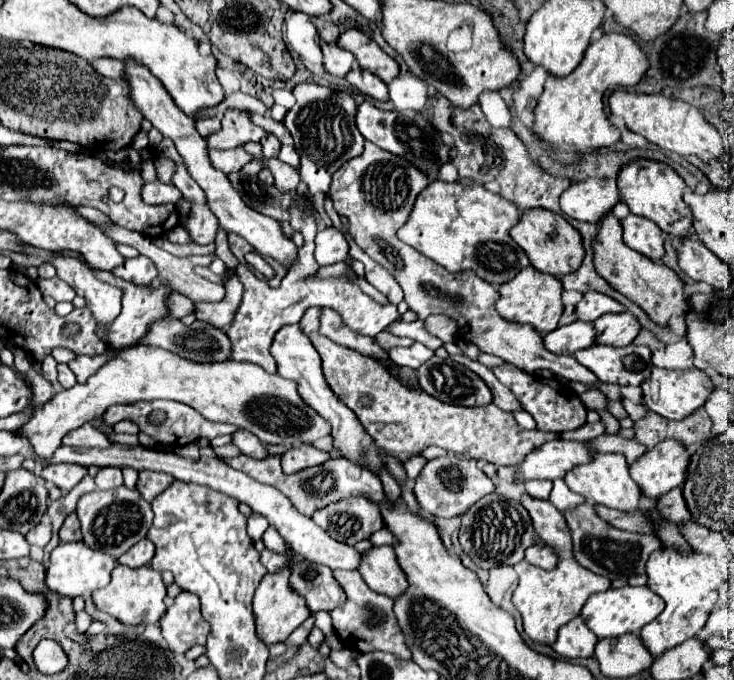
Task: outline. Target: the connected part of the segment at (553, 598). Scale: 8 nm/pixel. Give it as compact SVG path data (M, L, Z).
M573 556L567 560L561 560L553 570L541 570L521 560L519 564L515 564L515 572L519 574L519 586L513 592L513 604L523 616L525 632L533 640L543 644L553 644L557 640L559 628L581 612L589 596L611 588L609 578L597 576L587 568L581 568L581 564L577 564Z

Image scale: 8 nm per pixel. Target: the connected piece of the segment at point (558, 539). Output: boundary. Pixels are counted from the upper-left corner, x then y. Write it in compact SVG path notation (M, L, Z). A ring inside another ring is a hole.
M523 494L519 500L527 508L533 520L533 528L545 544L555 548L555 552L571 550L571 540L569 540L565 518L549 500L537 500L537 498L531 498L529 494Z

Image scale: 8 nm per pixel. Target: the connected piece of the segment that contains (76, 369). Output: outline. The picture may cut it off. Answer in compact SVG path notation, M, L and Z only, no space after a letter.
M105 350L103 354L97 354L97 356L77 356L75 360L69 362L69 368L73 370L73 374L77 376L77 382L79 384L85 384L87 378L91 374L95 374L105 362L109 362L117 352L113 350Z

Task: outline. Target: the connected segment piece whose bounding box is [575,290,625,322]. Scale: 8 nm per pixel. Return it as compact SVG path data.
M585 292L583 294L583 300L575 306L575 314L579 320L589 320L589 322L595 322L601 314L607 314L607 312L623 312L625 306L621 306L617 300L605 296L605 294L599 294L599 292Z

